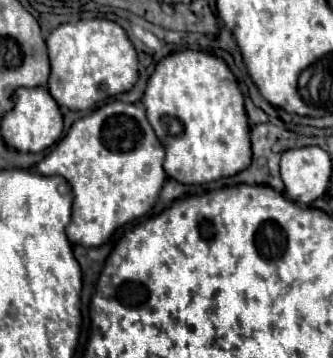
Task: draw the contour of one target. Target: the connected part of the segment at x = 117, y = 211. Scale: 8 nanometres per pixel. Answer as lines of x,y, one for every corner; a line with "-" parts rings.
109,101
101,105
99,109
91,111
89,115
77,119
69,133
57,143
57,147
37,165
37,173
49,177
49,175
61,175
69,181
73,189
73,211
71,211
71,223
67,225
65,233
69,243
83,245
83,247
101,247
109,241
109,237
119,229
121,225
147,215
153,205
159,199
159,191
163,183
167,181
167,175
163,171
163,159
165,149
161,141
157,139
155,131
151,129
145,109
141,103
123,103
123,101

